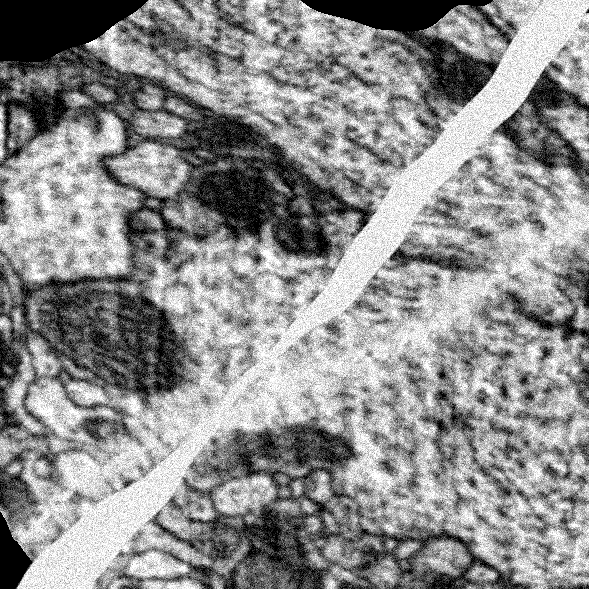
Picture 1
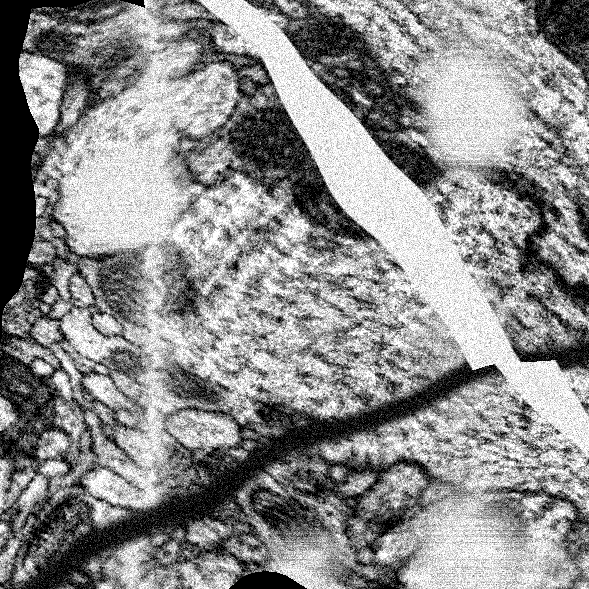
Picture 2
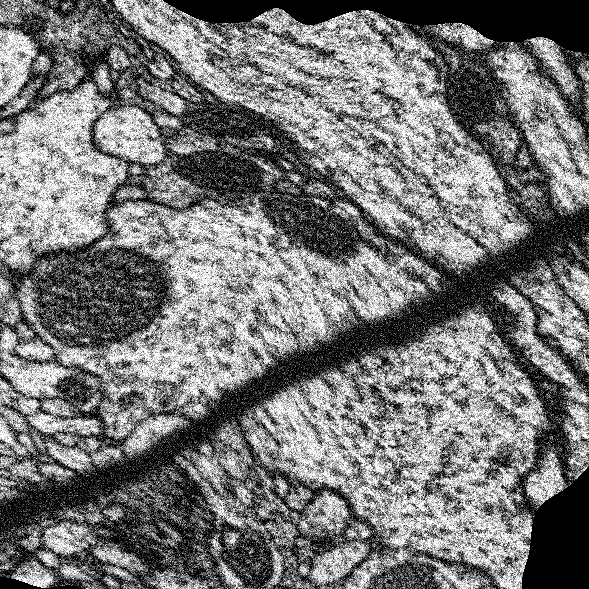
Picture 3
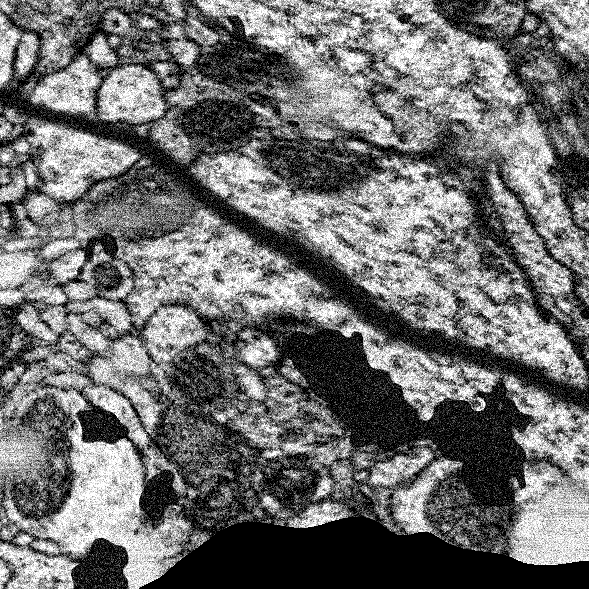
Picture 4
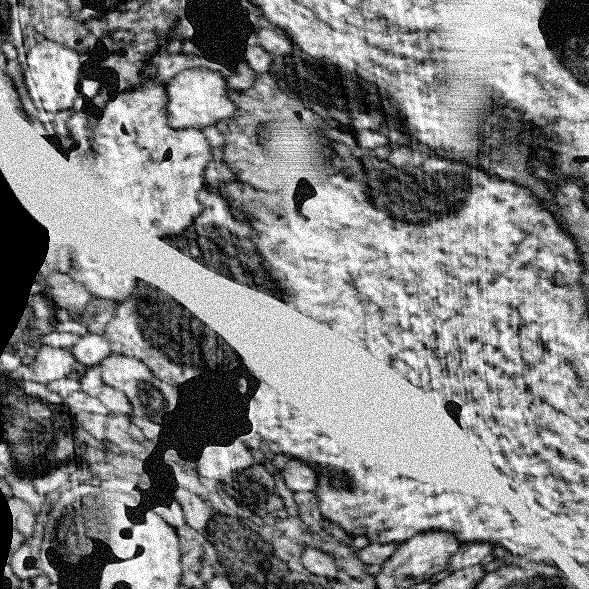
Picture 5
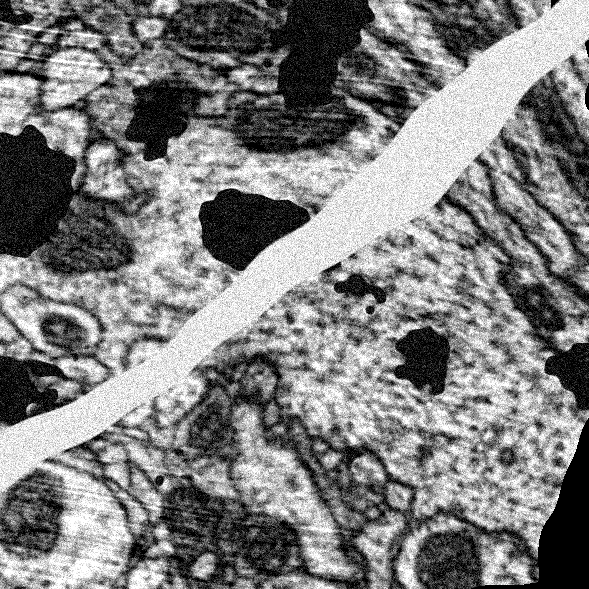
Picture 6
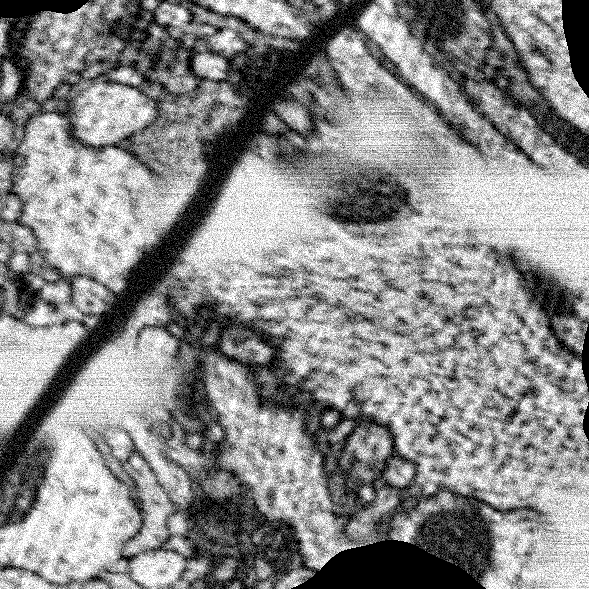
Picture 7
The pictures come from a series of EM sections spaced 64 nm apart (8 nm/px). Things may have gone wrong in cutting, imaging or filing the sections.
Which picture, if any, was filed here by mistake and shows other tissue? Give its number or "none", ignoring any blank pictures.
none

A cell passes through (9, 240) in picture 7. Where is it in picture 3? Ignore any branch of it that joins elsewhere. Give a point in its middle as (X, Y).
(4, 304)

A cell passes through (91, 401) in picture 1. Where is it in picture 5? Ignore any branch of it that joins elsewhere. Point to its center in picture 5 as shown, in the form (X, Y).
(92, 348)

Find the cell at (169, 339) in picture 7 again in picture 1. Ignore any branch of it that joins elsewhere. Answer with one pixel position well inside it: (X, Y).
(241, 496)

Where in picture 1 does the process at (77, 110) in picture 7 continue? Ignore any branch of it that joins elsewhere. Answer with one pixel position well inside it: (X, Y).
(154, 168)

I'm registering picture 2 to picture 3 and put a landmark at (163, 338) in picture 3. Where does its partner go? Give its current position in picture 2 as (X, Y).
(210, 341)

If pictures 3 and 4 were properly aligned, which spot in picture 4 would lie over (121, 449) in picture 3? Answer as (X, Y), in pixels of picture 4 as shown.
(138, 336)

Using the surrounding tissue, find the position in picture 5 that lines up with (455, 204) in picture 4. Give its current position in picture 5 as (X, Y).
(532, 223)

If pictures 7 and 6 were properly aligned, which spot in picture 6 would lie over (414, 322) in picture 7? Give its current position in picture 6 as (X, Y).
(381, 325)

